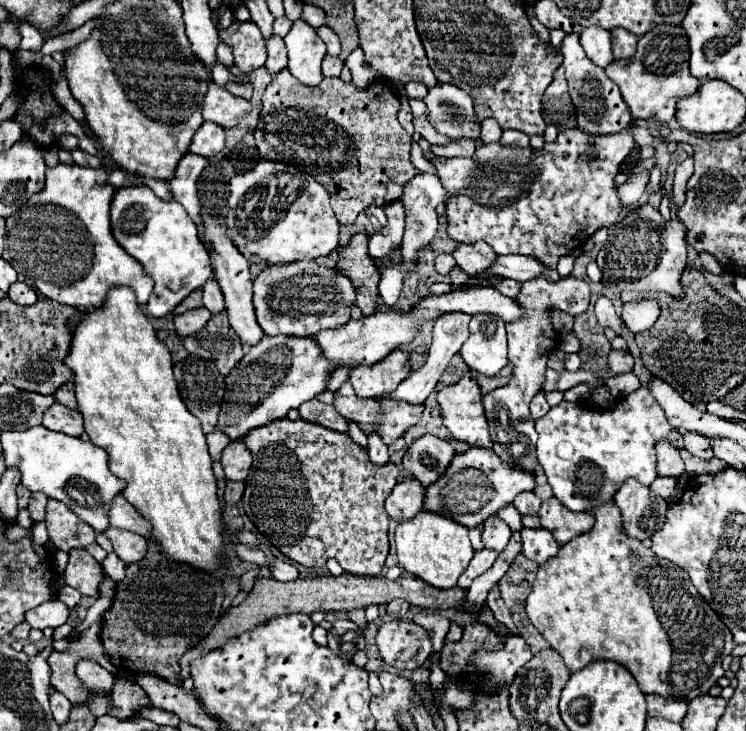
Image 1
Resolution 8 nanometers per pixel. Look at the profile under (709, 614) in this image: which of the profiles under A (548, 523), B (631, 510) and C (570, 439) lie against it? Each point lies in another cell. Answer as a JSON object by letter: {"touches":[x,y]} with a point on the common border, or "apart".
{"A":{"touches":[582,532]},"B":{"touches":[622,522]},"C":{"touches":[601,505]}}

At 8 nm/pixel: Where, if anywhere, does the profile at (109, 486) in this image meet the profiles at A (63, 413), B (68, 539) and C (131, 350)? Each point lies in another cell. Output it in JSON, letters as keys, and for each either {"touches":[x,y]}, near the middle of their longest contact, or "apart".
{"A":{"touches":[60,432]},"B":{"touches":[74,512]},"C":{"touches":[108,466]}}

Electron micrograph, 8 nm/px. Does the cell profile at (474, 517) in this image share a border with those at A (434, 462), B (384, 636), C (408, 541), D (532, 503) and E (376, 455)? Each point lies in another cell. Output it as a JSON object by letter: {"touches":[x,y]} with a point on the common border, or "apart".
{"A":{"touches":[442,474]},"B":"apart","C":{"touches":[447,516]},"D":{"touches":[521,492]},"E":"apart"}

